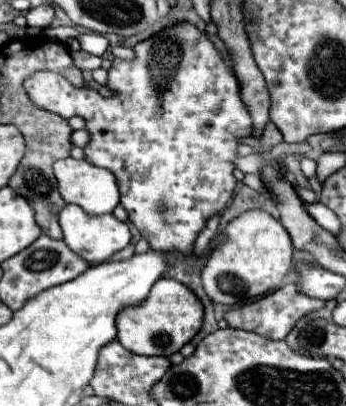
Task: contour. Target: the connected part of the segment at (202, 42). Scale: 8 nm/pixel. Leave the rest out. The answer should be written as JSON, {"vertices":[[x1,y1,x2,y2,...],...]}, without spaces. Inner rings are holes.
{"vertices":[[181,20,167,26,135,44,133,52,133,60,113,60,105,86,113,90,115,96,109,98,101,96,97,90,77,88,63,74,49,70,31,74,23,84,37,108,59,114,61,118,81,116,85,120,85,130,91,134,89,144,83,148,85,160,115,174,121,206,127,210,129,220,137,226,141,236,149,242,149,248,189,256,199,232,215,214,221,214,227,208,235,194,237,180,233,176,233,160,237,158,241,138,253,134,251,114,241,100,241,86,233,68,225,64,221,52,195,24],[127,68,141,70,127,80],[127,126,133,134,127,134]]}

